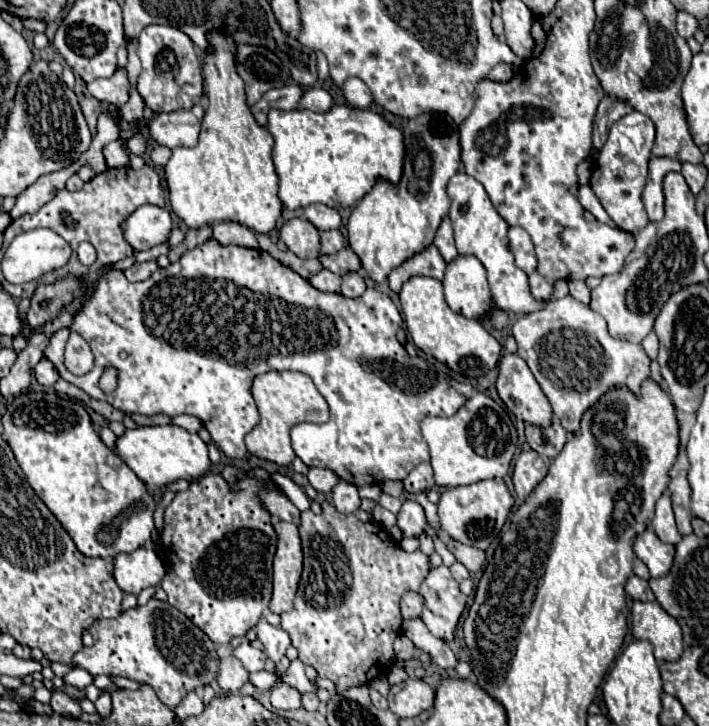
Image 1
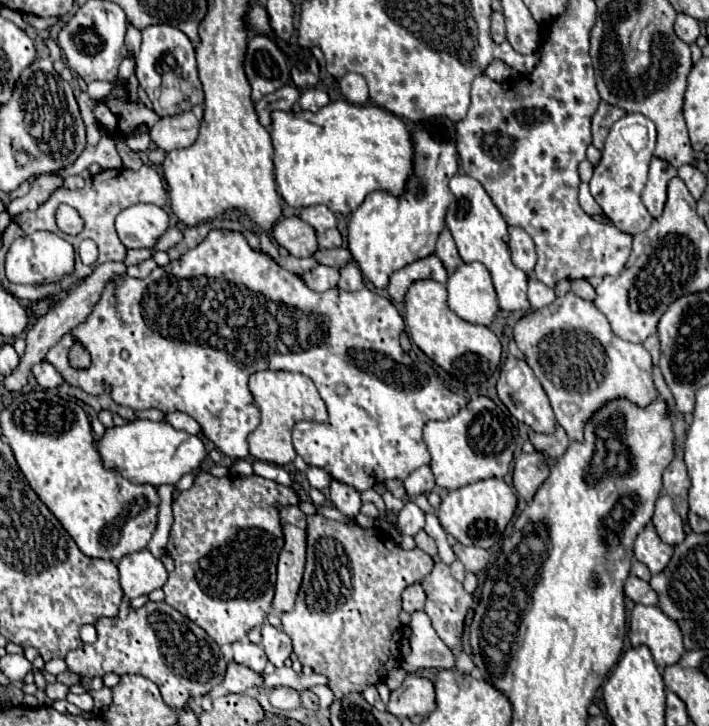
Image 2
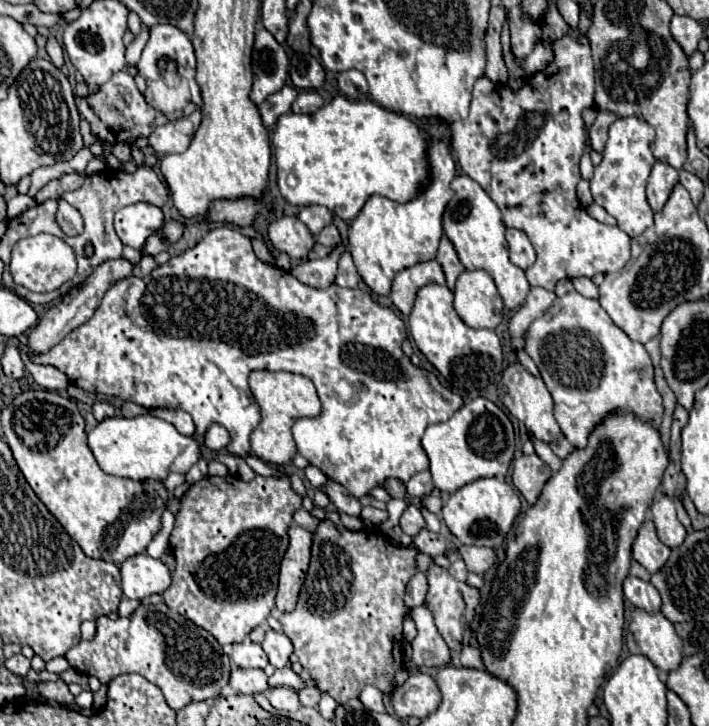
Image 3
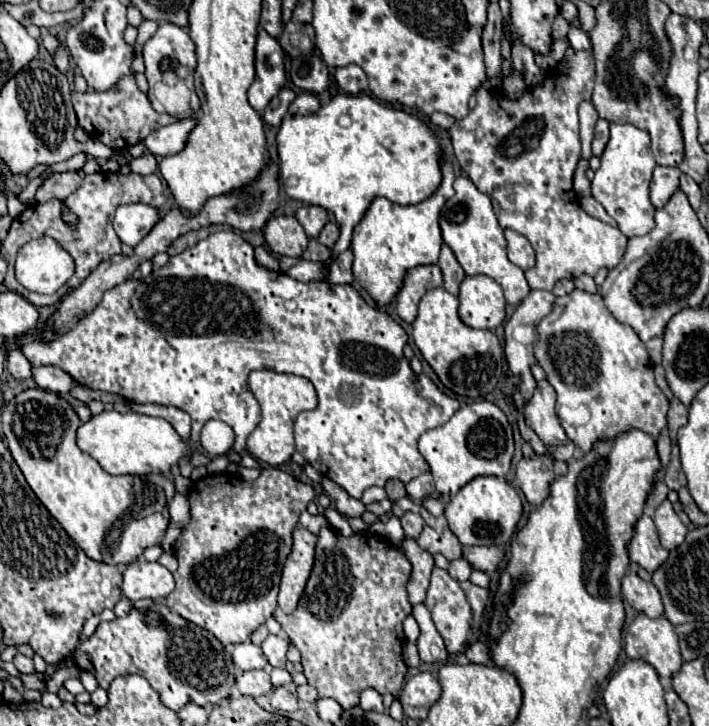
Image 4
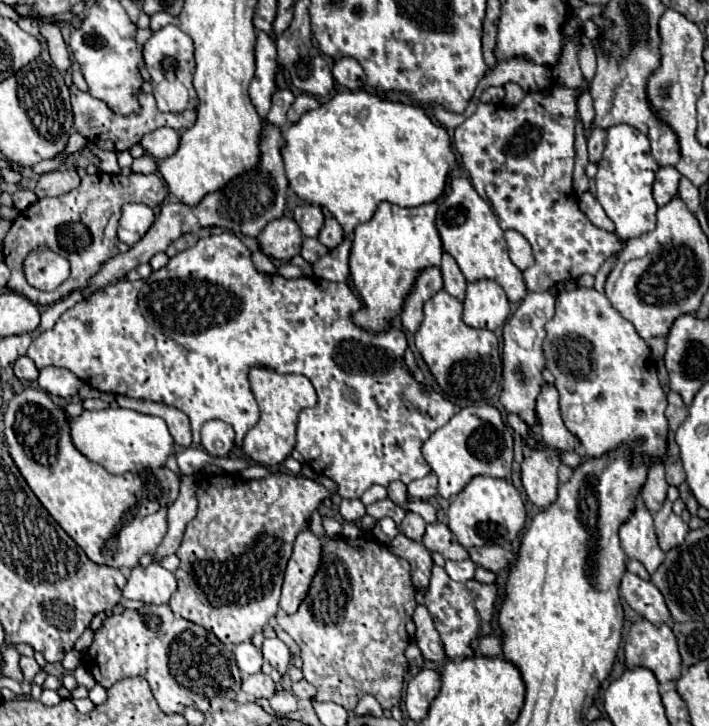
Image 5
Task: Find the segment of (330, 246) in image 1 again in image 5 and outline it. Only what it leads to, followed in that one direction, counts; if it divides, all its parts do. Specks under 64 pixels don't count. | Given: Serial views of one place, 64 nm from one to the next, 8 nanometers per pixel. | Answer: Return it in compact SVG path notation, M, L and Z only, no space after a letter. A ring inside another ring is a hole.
M328 216L322 230L320 230L320 236L318 240L326 246L326 248L336 248L344 238L344 228L340 226L340 222L334 218L334 216Z

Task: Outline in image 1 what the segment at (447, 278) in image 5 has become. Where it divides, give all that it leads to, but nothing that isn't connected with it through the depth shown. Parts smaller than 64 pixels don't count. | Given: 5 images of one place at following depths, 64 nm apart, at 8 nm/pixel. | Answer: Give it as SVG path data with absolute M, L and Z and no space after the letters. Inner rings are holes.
M448 218L442 220L442 224L436 232L436 238L434 238L434 246L440 250L440 254L446 262L452 262L458 258L458 250L454 246L454 236L452 236L452 224Z

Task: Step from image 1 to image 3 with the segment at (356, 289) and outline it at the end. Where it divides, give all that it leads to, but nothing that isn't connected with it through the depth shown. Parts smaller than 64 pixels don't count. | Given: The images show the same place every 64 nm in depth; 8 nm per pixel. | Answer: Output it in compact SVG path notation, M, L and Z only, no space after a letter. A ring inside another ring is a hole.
M344 252L338 260L338 276L336 276L336 284L338 286L346 286L346 288L356 288L360 282L360 276L354 268L352 256L350 252Z

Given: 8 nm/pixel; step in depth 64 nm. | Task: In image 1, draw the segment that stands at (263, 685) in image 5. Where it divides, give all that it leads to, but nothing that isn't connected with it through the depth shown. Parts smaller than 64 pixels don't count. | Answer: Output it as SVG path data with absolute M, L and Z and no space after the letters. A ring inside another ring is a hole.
M228 656L228 658L220 660L218 684L220 684L222 690L226 690L226 692L238 692L248 682L250 682L248 670L244 670L244 666L240 666L240 662L236 662L234 656Z

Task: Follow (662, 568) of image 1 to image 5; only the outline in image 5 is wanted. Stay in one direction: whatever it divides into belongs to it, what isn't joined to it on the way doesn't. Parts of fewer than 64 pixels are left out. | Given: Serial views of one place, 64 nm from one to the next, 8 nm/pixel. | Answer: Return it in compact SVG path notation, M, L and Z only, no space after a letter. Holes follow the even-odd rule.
M642 504L636 506L630 518L620 526L620 542L626 556L642 562L650 574L662 564L666 556L656 540L652 514Z

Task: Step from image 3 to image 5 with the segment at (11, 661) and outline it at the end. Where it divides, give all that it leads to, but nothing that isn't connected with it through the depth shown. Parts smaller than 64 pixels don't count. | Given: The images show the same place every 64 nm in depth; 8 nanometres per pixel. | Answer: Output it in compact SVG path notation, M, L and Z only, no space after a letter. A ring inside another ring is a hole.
M26 656L20 658L20 668L24 672L24 684L32 684L32 678L40 672L38 662L34 658L26 658Z

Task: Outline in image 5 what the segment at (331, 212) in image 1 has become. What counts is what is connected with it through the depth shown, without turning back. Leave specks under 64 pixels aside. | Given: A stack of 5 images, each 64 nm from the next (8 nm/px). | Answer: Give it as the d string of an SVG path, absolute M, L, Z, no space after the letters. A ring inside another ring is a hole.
M302 204L294 210L294 220L300 226L304 236L318 236L322 224L324 224L324 212L320 206Z

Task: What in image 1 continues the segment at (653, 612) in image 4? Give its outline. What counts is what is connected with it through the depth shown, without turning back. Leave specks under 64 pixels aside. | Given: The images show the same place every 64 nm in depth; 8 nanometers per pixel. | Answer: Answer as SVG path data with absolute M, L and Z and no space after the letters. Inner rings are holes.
M634 574L626 582L626 594L630 598L634 598L634 600L640 600L640 602L654 602L656 600L652 590L650 590L650 586L648 586L648 582L638 578L638 576L634 576Z

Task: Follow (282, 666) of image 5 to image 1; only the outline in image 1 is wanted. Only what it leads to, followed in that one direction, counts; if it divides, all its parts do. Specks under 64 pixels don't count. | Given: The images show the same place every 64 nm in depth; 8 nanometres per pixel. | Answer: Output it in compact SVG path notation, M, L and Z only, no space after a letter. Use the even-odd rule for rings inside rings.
M262 618L256 626L256 632L258 632L258 640L262 642L268 658L274 662L274 664L280 664L280 660L284 658L286 650L290 648L290 636L282 630L282 628L276 628L276 626L270 626L266 622L266 618Z

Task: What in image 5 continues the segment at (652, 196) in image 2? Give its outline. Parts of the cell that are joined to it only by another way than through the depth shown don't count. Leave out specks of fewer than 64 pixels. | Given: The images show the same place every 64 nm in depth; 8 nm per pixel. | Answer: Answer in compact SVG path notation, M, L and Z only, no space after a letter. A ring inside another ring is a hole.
M660 168L654 180L654 200L658 206L668 204L678 192L680 174L676 168Z

